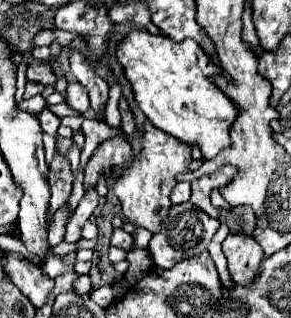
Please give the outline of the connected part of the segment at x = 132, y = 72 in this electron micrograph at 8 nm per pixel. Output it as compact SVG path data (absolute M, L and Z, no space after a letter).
M131 31L117 47L117 59L123 65L125 75L133 85L137 105L155 127L167 131L169 135L181 139L191 147L199 147L203 153L203 159L213 159L221 149L231 145L229 133L231 133L233 121L239 115L239 107L215 85L213 77L221 75L221 67L193 39L175 43L163 35L155 37L147 31Z

